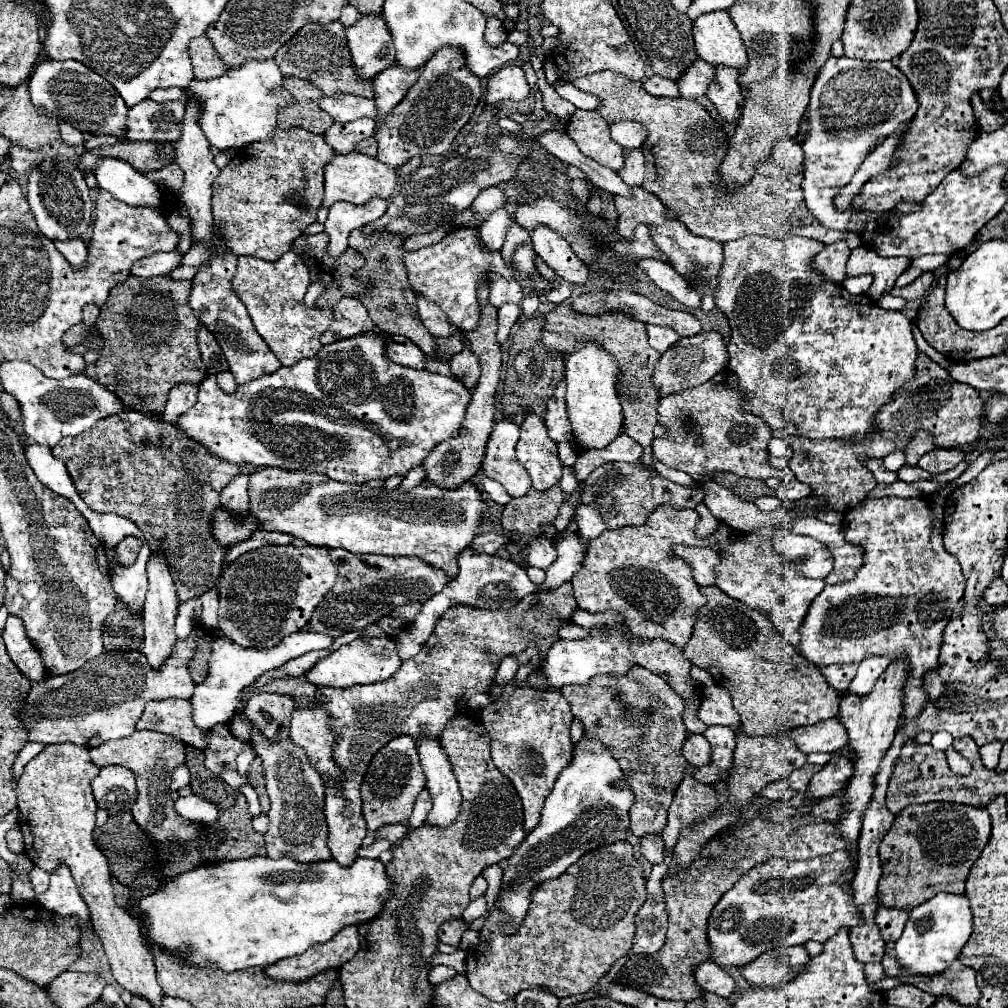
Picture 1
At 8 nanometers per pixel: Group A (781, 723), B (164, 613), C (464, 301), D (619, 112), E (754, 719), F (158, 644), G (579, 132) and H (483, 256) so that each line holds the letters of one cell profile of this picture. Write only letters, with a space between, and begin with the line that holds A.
A E
B F
C H
D
G

